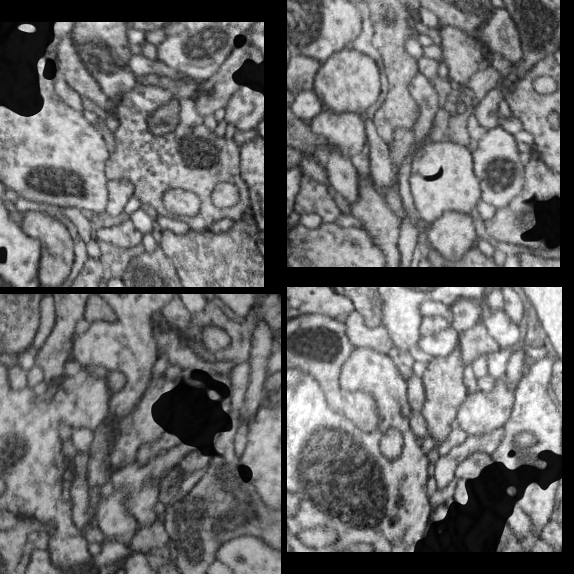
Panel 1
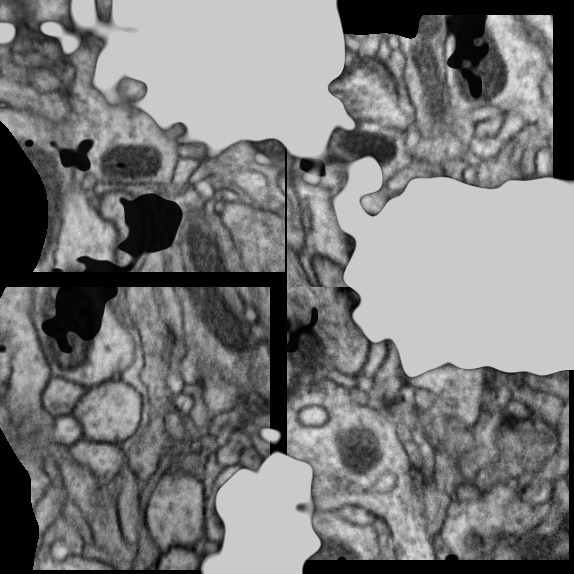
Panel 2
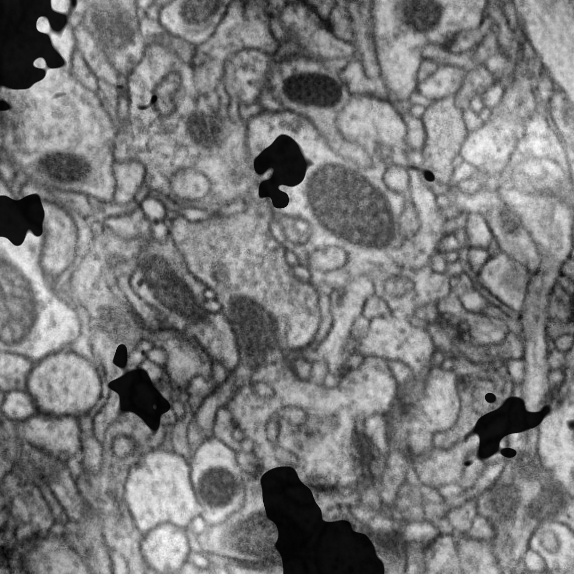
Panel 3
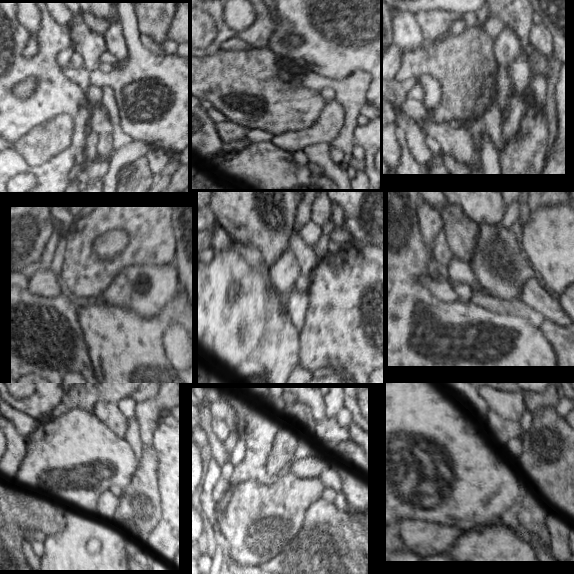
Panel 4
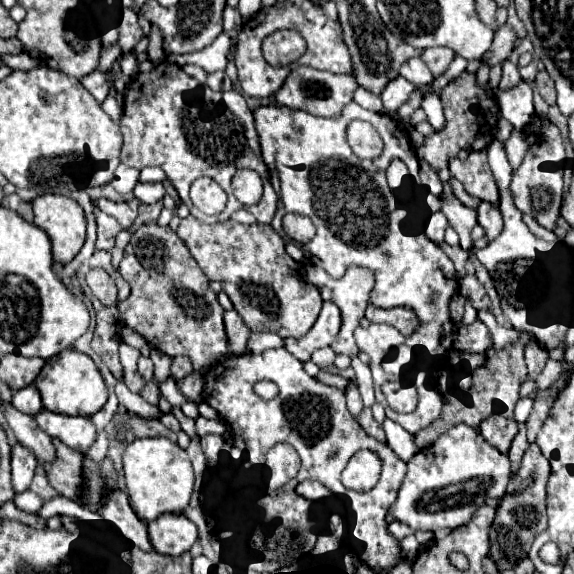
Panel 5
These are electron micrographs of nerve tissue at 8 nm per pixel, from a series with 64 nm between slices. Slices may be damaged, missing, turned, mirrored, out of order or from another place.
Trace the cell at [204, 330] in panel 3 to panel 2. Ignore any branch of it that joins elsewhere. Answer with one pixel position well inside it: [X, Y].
[264, 369]

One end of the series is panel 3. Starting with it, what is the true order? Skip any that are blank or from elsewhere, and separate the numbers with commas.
3, 1, 2, 5, 4

